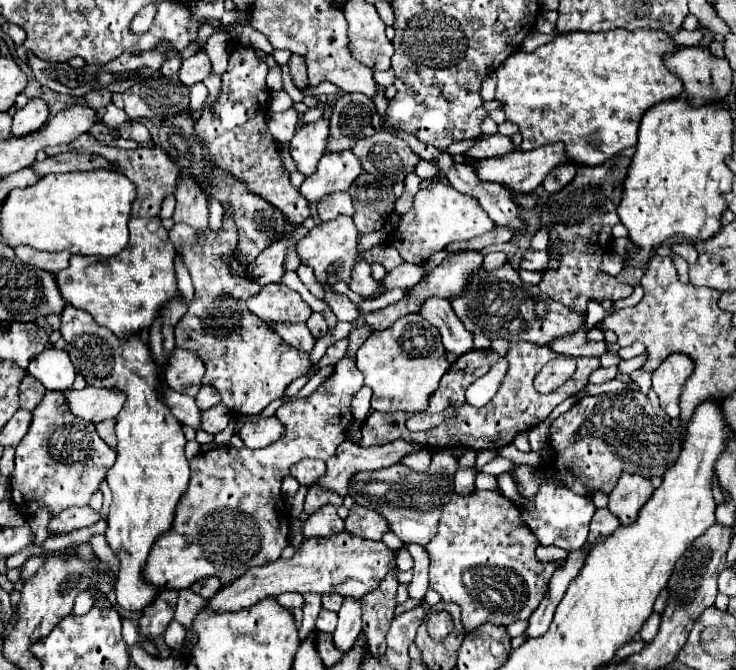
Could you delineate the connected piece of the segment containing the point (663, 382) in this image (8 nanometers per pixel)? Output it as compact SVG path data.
M676 352L670 354L654 372L652 372L652 388L660 398L660 406L670 418L680 416L680 392L688 376L694 372L694 360L688 354Z

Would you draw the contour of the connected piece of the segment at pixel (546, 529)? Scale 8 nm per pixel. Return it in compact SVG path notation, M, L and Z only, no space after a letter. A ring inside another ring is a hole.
M542 478L542 486L532 500L520 496L516 506L520 508L522 522L536 536L540 546L558 546L566 552L578 550L584 546L584 542L588 538L588 524L592 520L592 514L596 512L596 506L592 504L590 496L574 494L566 486L556 488L554 480L550 480L550 478Z

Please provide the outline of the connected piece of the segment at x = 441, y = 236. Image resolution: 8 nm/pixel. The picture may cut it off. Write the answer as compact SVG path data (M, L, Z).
M432 184L414 196L414 206L406 214L402 214L396 230L390 234L386 244L396 248L406 262L422 264L434 252L444 250L448 244L466 242L474 236L482 236L492 228L494 222L474 198L460 194L448 184Z

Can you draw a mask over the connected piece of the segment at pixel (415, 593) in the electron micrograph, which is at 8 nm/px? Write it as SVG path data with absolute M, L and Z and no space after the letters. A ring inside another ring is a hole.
M410 544L408 546L412 558L414 558L414 576L408 584L408 594L410 600L422 600L426 590L428 590L428 552L420 544Z

